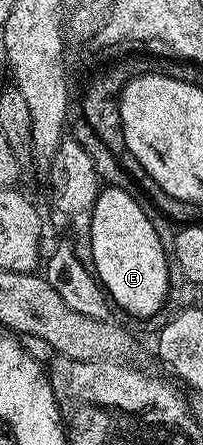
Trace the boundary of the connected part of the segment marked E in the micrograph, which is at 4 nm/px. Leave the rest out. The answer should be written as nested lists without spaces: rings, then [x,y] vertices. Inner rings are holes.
[[[113,185],[99,190],[89,230],[93,272],[114,304],[116,301],[125,312],[148,319],[163,309],[168,299],[169,254],[162,249],[144,203],[131,192],[130,188]]]

